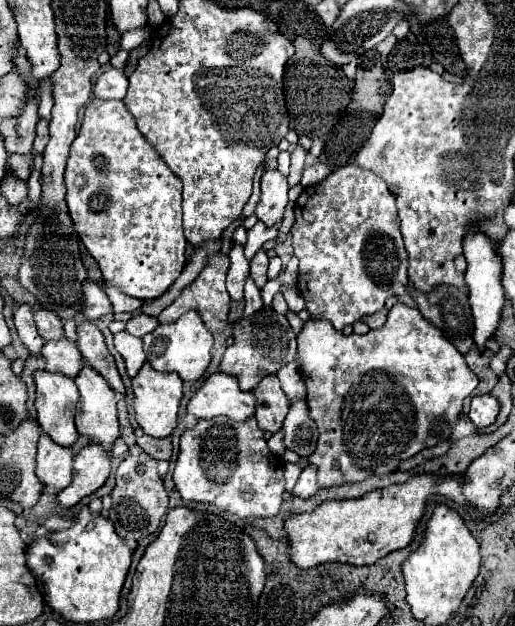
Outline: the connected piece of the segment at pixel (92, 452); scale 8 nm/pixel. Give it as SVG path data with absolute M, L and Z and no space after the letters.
M90 442L74 458L74 468L76 470L74 470L72 484L58 494L58 500L64 508L72 508L84 496L90 496L92 492L96 492L110 476L112 460L110 460L110 454L102 448L102 444Z

